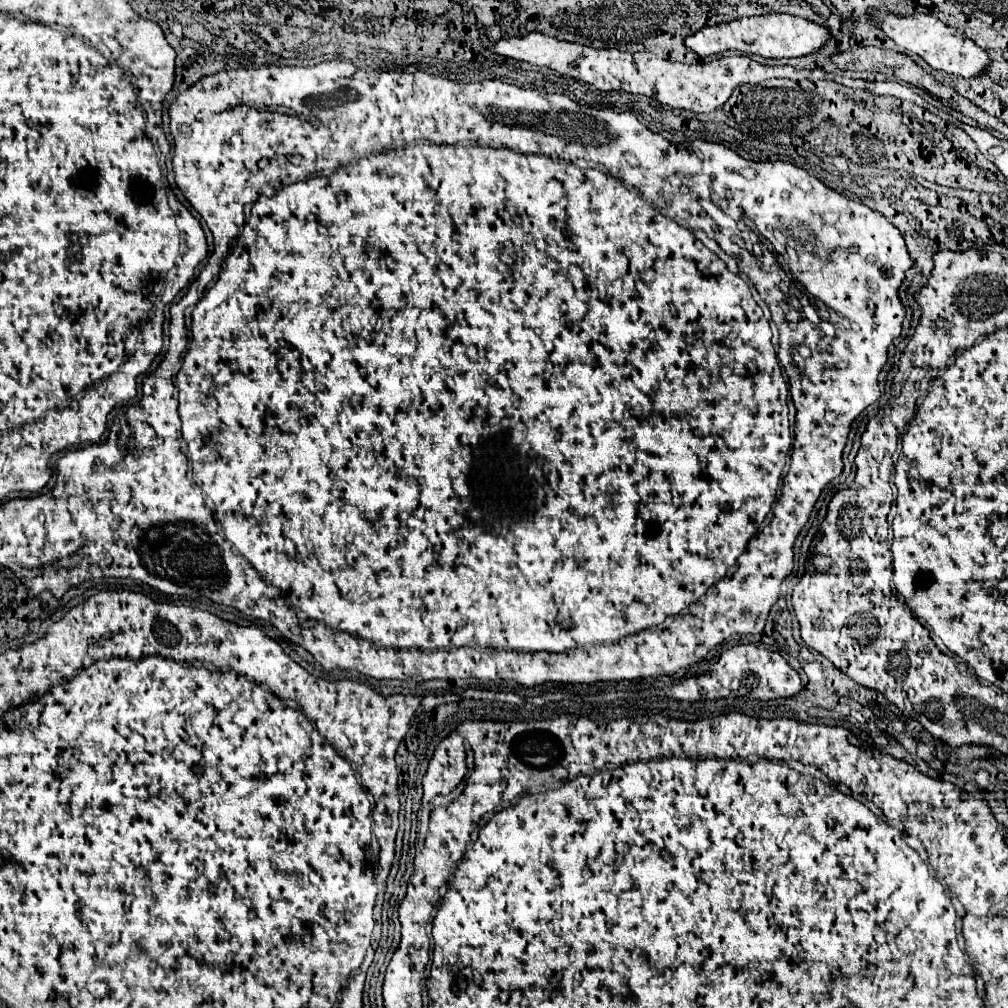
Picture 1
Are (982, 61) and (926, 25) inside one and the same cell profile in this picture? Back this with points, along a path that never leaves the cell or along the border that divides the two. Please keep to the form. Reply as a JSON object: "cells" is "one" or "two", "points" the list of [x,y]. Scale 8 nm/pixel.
{"cells":"one","points":[[964,62]]}

